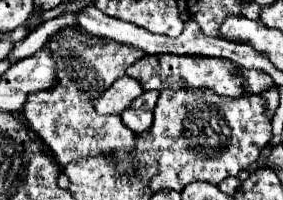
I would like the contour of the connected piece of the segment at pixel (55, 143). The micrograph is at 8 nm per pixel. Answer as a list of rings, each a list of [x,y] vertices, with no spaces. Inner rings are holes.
[[[63,28],[49,38],[49,46],[53,46],[55,50],[55,62],[61,82],[55,90],[45,90],[31,96],[27,100],[27,106],[23,108],[23,116],[51,148],[61,168],[77,158],[111,156],[117,164],[119,176],[139,176],[135,166],[135,132],[131,132],[119,116],[97,114],[91,106],[91,98],[107,90],[107,86],[111,86],[115,78],[121,78],[125,70],[145,54],[111,40],[103,40],[99,42],[99,46],[83,46],[79,38],[75,38],[75,30],[77,28]]]

